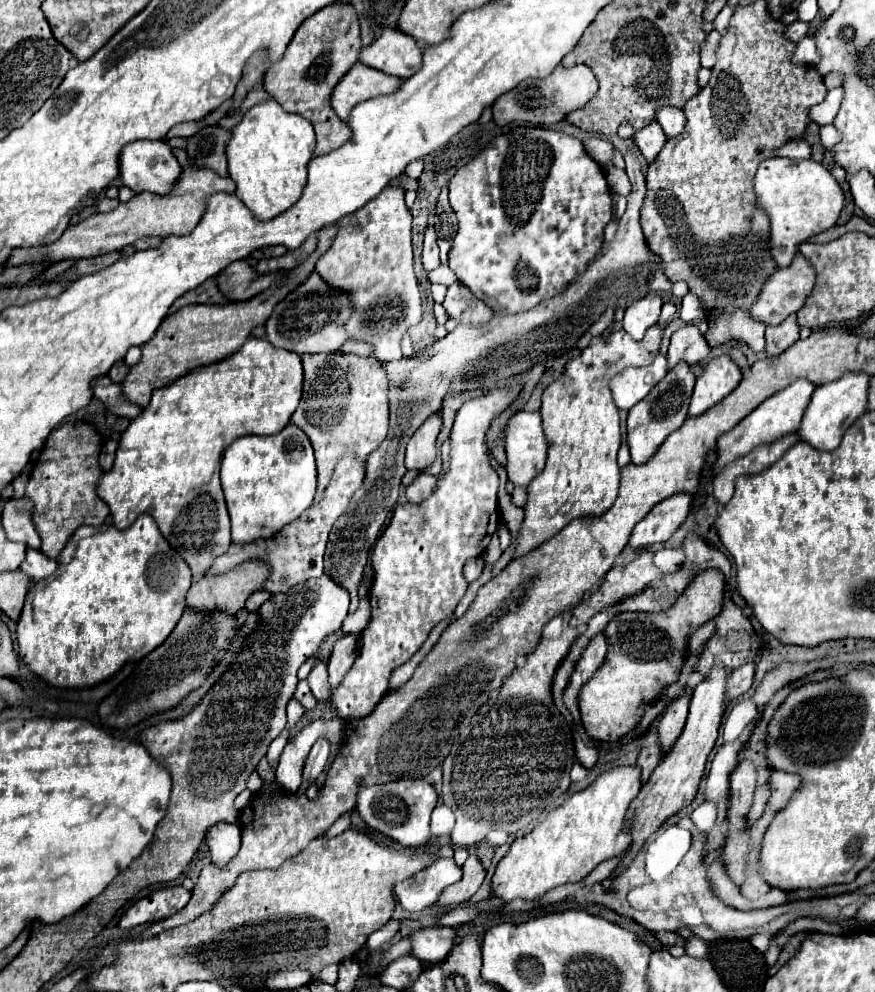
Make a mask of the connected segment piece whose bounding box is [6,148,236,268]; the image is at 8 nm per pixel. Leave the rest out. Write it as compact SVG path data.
M172 149L179 164L184 168L178 184L174 184L172 192L166 196L152 194L152 192L142 192L136 194L128 202L120 202L120 206L112 212L96 212L88 218L84 218L78 224L72 224L64 230L64 234L46 246L40 248L18 248L12 250L10 258L6 260L6 268L16 268L16 266L52 266L62 260L80 260L80 258L92 258L92 256L102 256L112 250L120 250L134 240L142 236L168 236L168 234L188 234L194 230L198 224L202 212L204 212L204 198L214 192L234 192L236 184L230 178L220 178L212 170L194 170L192 162L184 150Z

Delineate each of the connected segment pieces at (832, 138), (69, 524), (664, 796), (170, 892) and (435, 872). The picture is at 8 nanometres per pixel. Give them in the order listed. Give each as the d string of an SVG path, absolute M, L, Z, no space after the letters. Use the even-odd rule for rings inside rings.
M832 124L820 126L820 142L822 142L824 150L830 150L838 142L838 138L840 138L840 134L838 134L838 130Z
M84 420L64 422L62 426L52 430L42 448L42 460L34 466L26 482L24 496L34 504L32 522L42 538L40 550L48 558L56 558L62 552L68 538L74 534L78 526L82 524L100 526L110 514L108 504L104 504L104 500L96 492L98 482L104 474L98 464L100 448L102 448L102 436L98 434L92 422L88 424ZM88 428L90 428L90 438L88 438Z
M714 662L712 672L694 688L692 702L690 702L690 714L688 714L688 720L686 720L686 726L684 726L682 734L674 742L674 746L664 754L664 758L658 762L658 766L650 774L648 782L642 786L640 794L634 798L634 802L630 806L632 850L626 856L624 864L616 870L616 874L622 872L632 862L636 852L658 830L660 824L664 824L672 814L676 814L678 810L688 806L692 802L692 798L696 796L698 782L700 782L700 778L704 774L706 758L708 758L710 750L714 748L714 742L718 738L718 728L720 728L722 718L724 718L728 676L730 676L730 672L724 668L724 664L722 662Z
M166 886L158 888L150 894L150 898L142 898L134 902L118 920L118 928L134 928L146 922L162 920L170 914L176 914L182 910L190 900L190 890L184 886Z
M438 858L432 866L416 872L412 878L398 882L394 886L394 896L404 910L420 912L432 906L438 900L440 892L460 878L462 870L452 858Z

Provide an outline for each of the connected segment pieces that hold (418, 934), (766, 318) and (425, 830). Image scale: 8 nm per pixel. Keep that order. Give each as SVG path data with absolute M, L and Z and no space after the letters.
M444 926L418 928L418 930L412 930L408 936L412 946L412 956L432 964L448 956L448 952L452 950L454 938L456 938L454 928L444 928Z
M798 252L796 258L792 260L792 264L788 268L776 270L768 282L764 282L758 298L752 302L752 306L748 308L748 314L754 322L764 322L764 324L780 324L784 322L790 314L798 312L806 300L806 296L812 292L814 288L814 270L808 264L808 260Z
M396 780L362 788L356 810L372 830L400 842L402 846L420 848L430 842L430 812L436 806L436 800L436 790L426 780Z

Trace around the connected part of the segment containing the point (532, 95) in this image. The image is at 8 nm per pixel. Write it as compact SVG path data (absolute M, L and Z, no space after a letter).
M562 64L556 66L556 70L542 80L528 78L520 82L520 86L512 88L508 94L502 94L494 104L494 120L498 126L504 126L514 120L522 122L534 122L534 124L556 124L564 120L564 116L576 108L582 108L598 90L598 80L592 74L588 66L572 66L564 68Z

